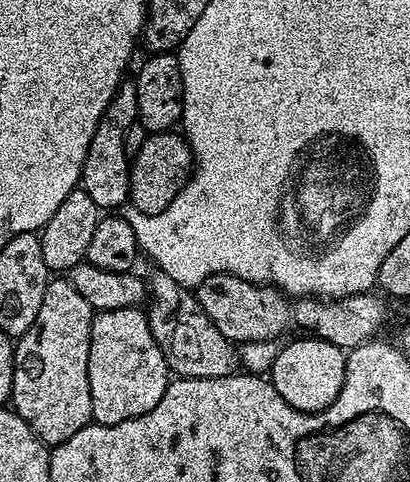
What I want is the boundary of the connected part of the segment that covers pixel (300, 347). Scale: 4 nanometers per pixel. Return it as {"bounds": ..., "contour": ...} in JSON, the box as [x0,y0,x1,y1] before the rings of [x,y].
{"bounds":[269,336,346,414],"contour":[[[298,336],[295,342],[283,345],[269,368],[270,382],[292,404],[292,408],[316,414],[328,408],[336,396],[340,396],[340,388],[346,379],[346,355],[336,344],[326,342],[317,336]]]}

